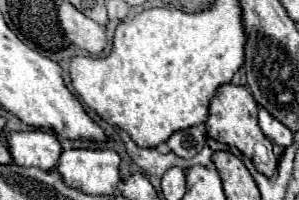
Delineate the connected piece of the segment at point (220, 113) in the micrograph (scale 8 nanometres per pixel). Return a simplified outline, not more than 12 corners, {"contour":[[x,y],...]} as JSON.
{"contour":[[222,84],[210,102],[206,132],[254,160],[262,142],[274,176],[278,160],[258,126],[258,104],[244,86]]}

